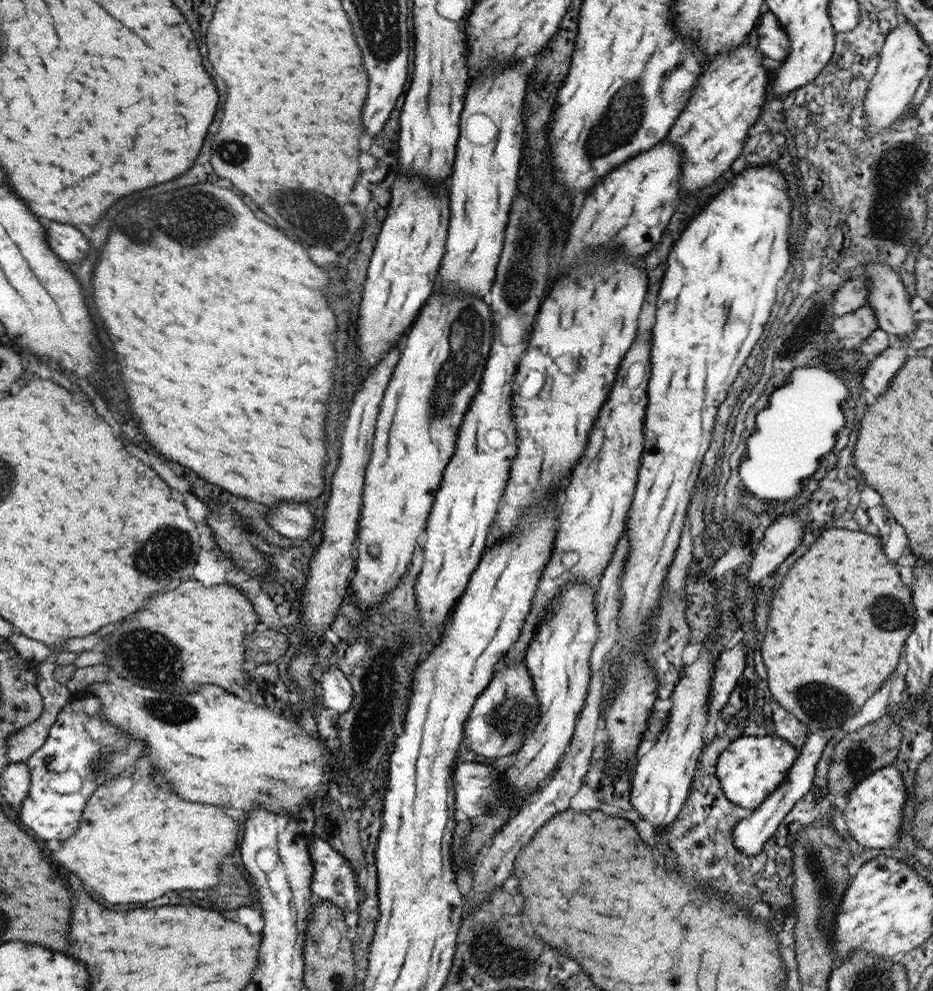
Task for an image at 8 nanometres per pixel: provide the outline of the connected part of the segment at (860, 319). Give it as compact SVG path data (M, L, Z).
M864 306L834 320L826 336L826 346L840 344L847 351L858 348L867 335L877 328L878 320L874 316L874 311Z

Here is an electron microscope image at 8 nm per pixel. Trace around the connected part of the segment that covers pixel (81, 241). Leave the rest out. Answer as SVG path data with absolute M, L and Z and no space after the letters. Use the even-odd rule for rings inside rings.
M50 222L46 224L46 236L52 250L66 262L82 262L90 254L90 242L72 226Z

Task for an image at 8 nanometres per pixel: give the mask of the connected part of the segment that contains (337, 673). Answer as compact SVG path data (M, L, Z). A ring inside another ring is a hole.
M336 661L330 672L324 673L320 685L323 692L321 702L335 715L346 712L351 707L355 692L346 675L338 669Z

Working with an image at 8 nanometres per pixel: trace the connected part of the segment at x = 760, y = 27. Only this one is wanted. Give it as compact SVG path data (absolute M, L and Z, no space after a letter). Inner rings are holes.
M762 12L752 36L759 51L766 58L782 61L789 55L788 33L772 12Z

